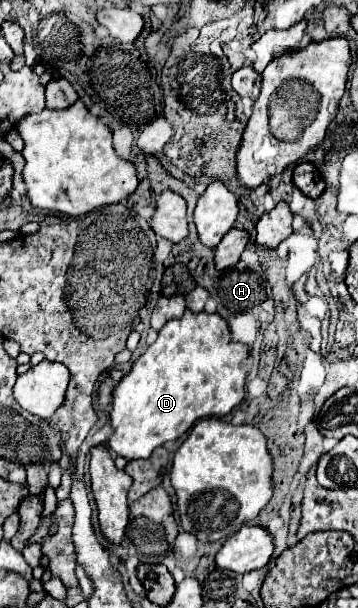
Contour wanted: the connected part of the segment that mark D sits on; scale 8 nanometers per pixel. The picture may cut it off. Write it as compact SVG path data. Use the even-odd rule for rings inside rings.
M187 310L183 318L169 320L159 330L157 340L133 364L131 372L119 382L119 386L113 392L113 404L111 404L113 436L109 438L107 446L127 460L137 460L137 458L145 460L151 456L155 448L183 436L197 420L207 416L215 416L215 418L227 416L243 400L243 386L247 372L243 370L241 362L247 360L247 356L249 356L249 346L235 342L231 338L227 320L217 312L191 314L191 310Z

